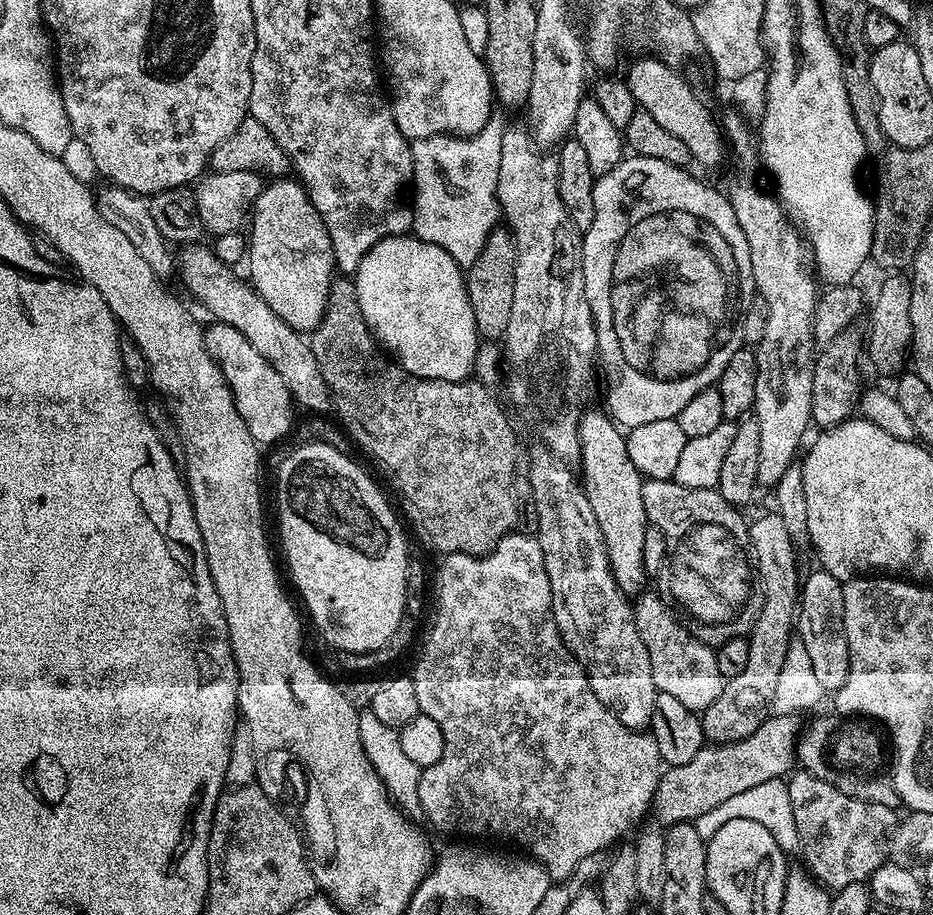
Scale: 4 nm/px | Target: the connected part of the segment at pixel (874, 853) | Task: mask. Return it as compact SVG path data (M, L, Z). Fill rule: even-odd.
M796 770L786 780L790 807L794 814L794 826L798 830L800 839L799 855L804 855L803 867L811 872L812 879L817 884L823 884L829 890L839 890L846 886L854 886L871 881L874 870L886 860L886 841L893 828L898 823L898 816L893 809L877 804L865 804L863 800L855 800L842 790L830 786L813 772Z

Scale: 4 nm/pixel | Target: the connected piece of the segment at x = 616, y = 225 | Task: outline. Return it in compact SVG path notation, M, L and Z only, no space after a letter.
M629 155L614 166L609 173L597 179L594 186L594 222L583 233L582 251L584 254L584 285L586 298L590 302L592 321L596 323L596 351L598 364L602 369L602 380L608 383L608 405L617 425L625 429L643 426L645 422L674 420L676 415L702 390L713 387L719 381L722 370L734 358L740 348L745 347L742 334L742 318L754 302L756 283L750 270L750 246L742 235L742 226L730 206L727 195L708 184L703 184L696 176L691 176L688 168L670 166L670 162L658 162L658 158Z

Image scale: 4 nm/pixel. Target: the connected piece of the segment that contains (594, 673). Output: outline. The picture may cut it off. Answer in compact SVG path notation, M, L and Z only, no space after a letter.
M541 450L533 454L532 465L526 469L534 494L534 506L538 510L535 537L542 546L546 578L550 578L554 622L564 639L564 645L583 666L588 676L588 684L594 690L598 702L609 708L618 718L618 722L625 724L629 730L644 730L652 723L657 694L654 670L650 670L650 654L646 654L646 646L642 638L638 638L633 605L618 586L618 582L614 582L610 558L606 554L598 518L594 518L594 509L590 507L590 498L586 498L583 483L578 479L577 473L572 473L564 464L567 463L561 457Z

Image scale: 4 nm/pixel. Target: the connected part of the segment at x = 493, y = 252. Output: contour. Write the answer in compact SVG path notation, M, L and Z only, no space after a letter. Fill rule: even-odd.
M497 226L486 238L482 252L466 269L470 306L474 310L477 333L485 341L496 342L503 337L510 322L510 306L514 306L514 262L516 243L507 227Z

